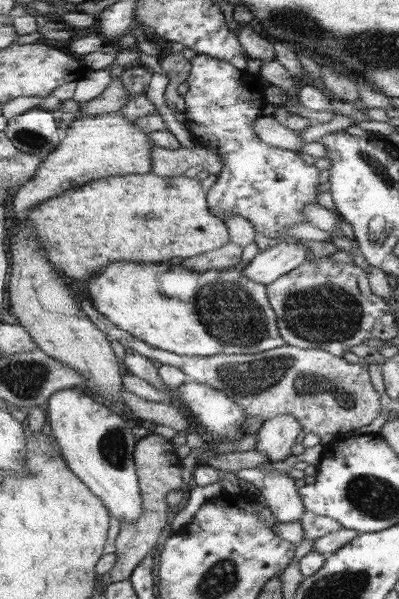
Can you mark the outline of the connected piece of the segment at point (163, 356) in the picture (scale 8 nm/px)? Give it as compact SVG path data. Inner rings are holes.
M75 290L81 300L81 308L89 314L93 322L104 330L110 340L121 343L134 352L152 358L159 364L171 364L185 371L193 380L207 384L219 391L225 391L251 416L260 416L263 420L292 414L303 424L303 434L312 432L319 437L349 432L371 424L379 418L381 394L371 382L371 374L359 363L347 362L345 358L330 354L325 350L301 349L285 344L280 348L257 354L220 354L212 357L181 356L151 347L151 344L135 338L126 330L121 330L109 318L95 308L89 296Z

